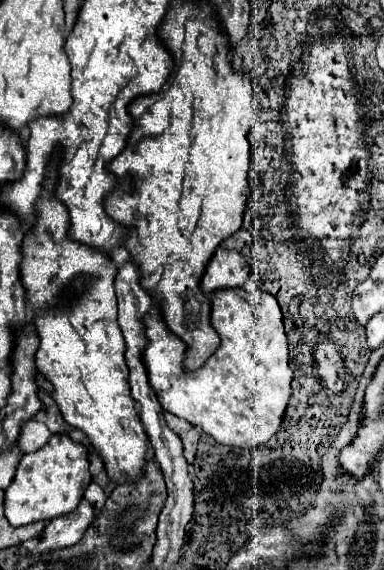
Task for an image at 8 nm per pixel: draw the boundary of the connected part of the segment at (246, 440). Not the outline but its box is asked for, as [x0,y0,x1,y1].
[145,245,293,447]

